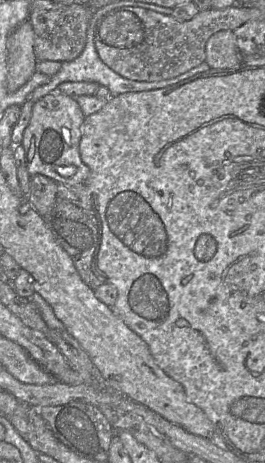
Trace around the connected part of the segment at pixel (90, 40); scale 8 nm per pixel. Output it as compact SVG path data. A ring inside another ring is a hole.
M89 26L87 30L87 40L86 40L85 48L83 52L80 54L80 56L78 56L73 61L62 62L62 66L60 70L50 78L47 84L36 88L29 95L29 100L35 103L47 94L58 93L57 91L58 86L64 82L94 82L99 84L100 86L104 86L108 88L112 96L117 96L128 92L141 92L141 91L165 88L167 86L170 86L170 84L174 85L177 82L186 80L187 78L190 78L198 73L208 71L209 69L210 66L204 61L199 66L196 66L190 69L189 71L181 75L178 75L177 77L165 79L161 81L143 82L143 81L135 81L124 78L115 71L113 71L111 68L109 68L100 59L94 44L94 26Z

